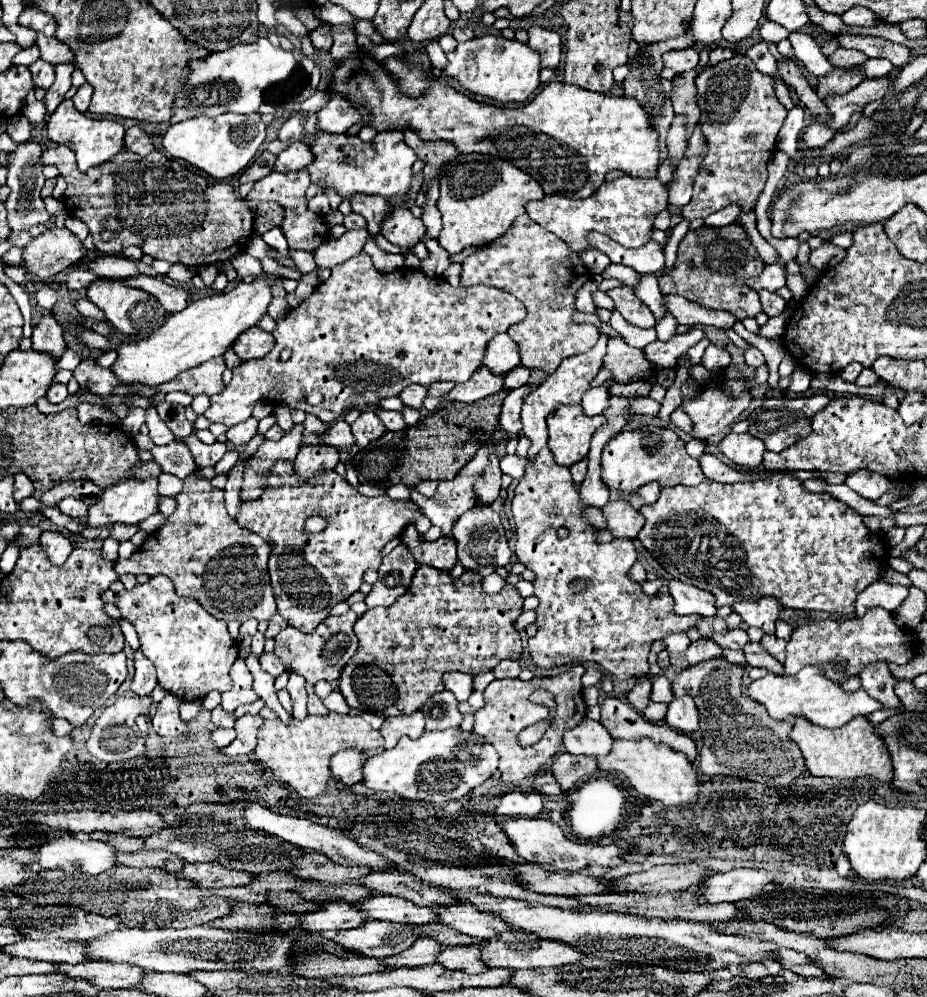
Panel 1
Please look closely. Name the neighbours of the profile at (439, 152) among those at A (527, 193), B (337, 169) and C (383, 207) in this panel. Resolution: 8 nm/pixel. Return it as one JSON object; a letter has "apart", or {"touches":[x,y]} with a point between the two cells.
{"A":{"touches":[445,162]},"B":{"touches":[408,144]},"C":"apart"}

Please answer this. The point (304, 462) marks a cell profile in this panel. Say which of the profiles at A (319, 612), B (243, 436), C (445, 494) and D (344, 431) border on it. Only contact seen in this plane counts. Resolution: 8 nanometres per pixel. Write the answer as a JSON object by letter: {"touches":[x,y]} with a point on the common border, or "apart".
{"A":{"touches":[311,477]},"B":"apart","C":"apart","D":{"touches":[334,445]}}

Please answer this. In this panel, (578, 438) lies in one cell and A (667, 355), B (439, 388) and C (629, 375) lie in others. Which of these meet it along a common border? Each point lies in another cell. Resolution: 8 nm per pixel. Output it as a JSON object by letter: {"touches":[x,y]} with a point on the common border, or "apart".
{"A":"apart","B":"apart","C":"apart"}

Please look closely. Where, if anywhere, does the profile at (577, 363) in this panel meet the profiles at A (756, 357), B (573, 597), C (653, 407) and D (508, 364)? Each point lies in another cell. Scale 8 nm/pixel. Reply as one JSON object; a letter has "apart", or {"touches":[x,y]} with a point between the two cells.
{"A":"apart","B":{"touches":[538,452]},"C":"apart","D":"apart"}

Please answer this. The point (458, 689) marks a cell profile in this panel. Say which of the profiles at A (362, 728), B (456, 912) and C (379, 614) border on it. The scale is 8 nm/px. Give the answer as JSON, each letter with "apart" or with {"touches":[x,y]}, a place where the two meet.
{"A":"apart","B":"apart","C":{"touches":[454,670]}}

